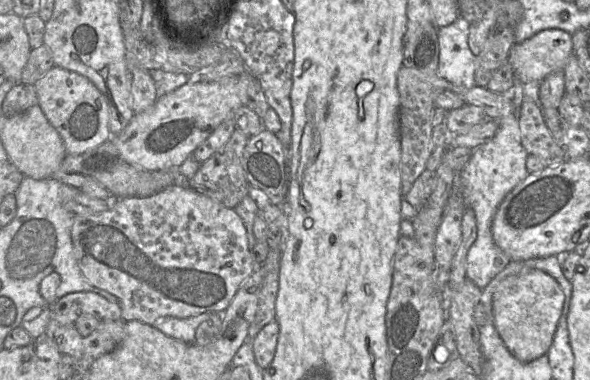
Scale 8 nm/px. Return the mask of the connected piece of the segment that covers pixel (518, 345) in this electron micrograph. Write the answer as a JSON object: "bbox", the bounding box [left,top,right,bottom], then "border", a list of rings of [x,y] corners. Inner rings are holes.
{"bbox":[493,269,564,363],"border":[[[534,269],[509,276],[493,292],[493,323],[507,349],[527,363],[546,355],[562,313],[564,293],[548,273]]]}

